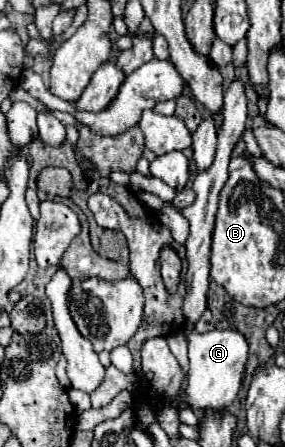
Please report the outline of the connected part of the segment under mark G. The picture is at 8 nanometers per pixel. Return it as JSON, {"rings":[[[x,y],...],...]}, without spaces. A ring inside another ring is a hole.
{"rings":[[[215,329],[207,333],[189,331],[189,387],[179,403],[183,407],[199,407],[199,409],[227,409],[227,405],[237,397],[241,387],[241,379],[245,373],[249,343],[239,329]]]}

